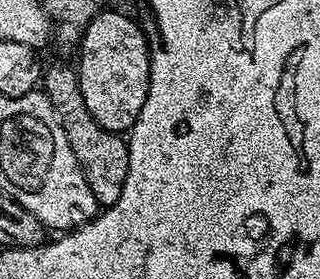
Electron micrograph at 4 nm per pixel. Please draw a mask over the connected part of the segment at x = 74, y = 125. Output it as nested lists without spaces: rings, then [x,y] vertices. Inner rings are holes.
[[[46,66],[41,75],[40,86],[50,98],[52,108],[59,120],[64,135],[68,138],[72,152],[83,170],[88,187],[98,201],[99,207],[105,208],[120,200],[120,192],[124,192],[124,180],[128,176],[128,156],[130,147],[121,133],[106,130],[88,112],[88,104],[84,104],[84,96],[80,92],[78,71],[70,66]]]

